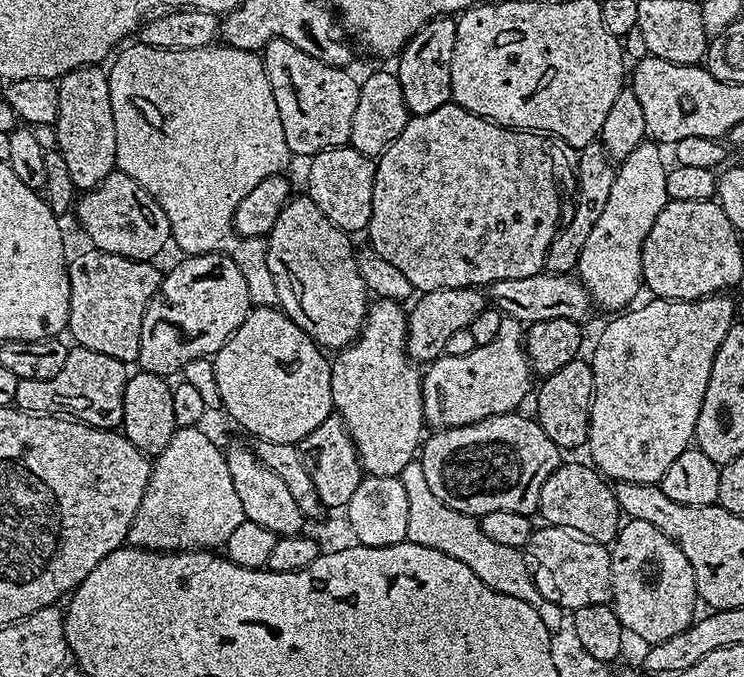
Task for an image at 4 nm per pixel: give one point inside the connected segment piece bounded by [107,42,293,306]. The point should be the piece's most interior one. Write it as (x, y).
(198, 129)

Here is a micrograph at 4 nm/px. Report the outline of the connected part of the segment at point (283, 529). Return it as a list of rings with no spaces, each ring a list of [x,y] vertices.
[[[228,448],[224,456],[246,520],[258,522],[258,526],[266,526],[266,530],[270,530],[275,536],[299,536],[305,531],[306,517],[302,510],[298,510],[298,502],[294,502],[294,497],[290,495],[290,486],[286,486],[286,482],[282,482],[282,478],[278,478],[278,474],[270,470],[270,466],[260,461],[251,449]]]

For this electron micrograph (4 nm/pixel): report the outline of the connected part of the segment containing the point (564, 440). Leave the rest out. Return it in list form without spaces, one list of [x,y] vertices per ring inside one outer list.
[[[584,358],[566,362],[562,370],[554,370],[539,381],[534,392],[534,400],[536,396],[534,419],[542,426],[542,430],[546,430],[546,438],[550,438],[550,442],[557,444],[561,450],[583,449],[587,445],[593,394],[592,365]]]

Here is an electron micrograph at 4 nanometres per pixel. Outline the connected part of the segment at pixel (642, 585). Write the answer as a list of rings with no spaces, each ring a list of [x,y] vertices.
[[[629,519],[620,529],[616,539],[610,545],[612,557],[610,558],[610,574],[612,575],[611,608],[616,612],[616,617],[625,633],[637,636],[645,640],[645,645],[651,646],[665,642],[690,627],[697,619],[696,583],[694,582],[694,570],[682,554],[682,550],[662,530],[655,528],[650,522]]]

